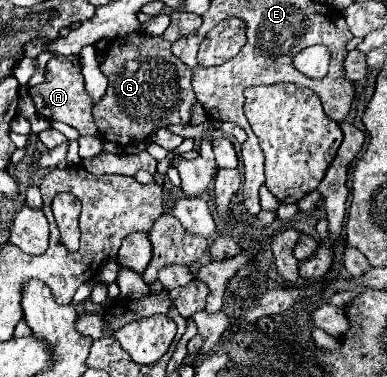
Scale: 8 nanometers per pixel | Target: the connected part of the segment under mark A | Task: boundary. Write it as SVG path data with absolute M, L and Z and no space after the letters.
M56 56L48 62L48 72L46 72L46 80L34 88L30 88L30 96L34 100L36 112L46 118L46 120L58 120L58 122L66 122L68 126L76 128L82 136L88 134L98 134L98 128L94 124L92 118L92 106L90 106L90 98L86 98L86 90L84 90L84 78L80 72L80 60L78 56L74 58L66 58L66 56Z

